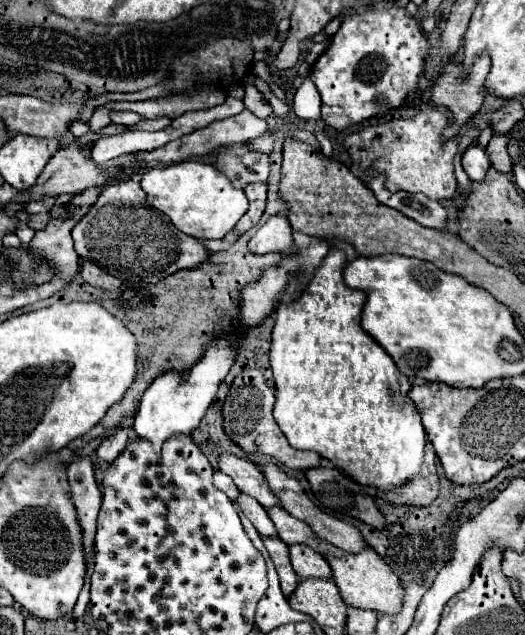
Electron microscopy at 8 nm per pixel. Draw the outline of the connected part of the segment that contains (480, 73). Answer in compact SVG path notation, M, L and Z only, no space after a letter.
M482 52L480 56L476 56L476 62L472 64L470 70L466 70L462 66L462 62L448 62L444 66L442 74L436 78L436 82L432 86L432 98L430 100L432 100L434 106L444 106L450 112L448 128L442 132L444 140L458 136L460 130L466 126L466 122L470 122L474 118L474 114L480 110L484 96L488 94L488 90L484 86L488 72L490 72L490 56L486 52Z

